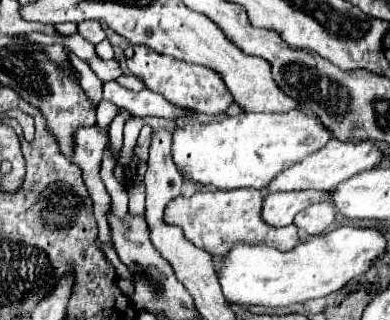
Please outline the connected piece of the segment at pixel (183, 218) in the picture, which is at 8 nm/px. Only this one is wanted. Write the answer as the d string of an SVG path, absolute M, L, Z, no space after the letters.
M232 189L232 193L212 193L212 191L196 191L190 197L176 197L166 205L164 223L178 225L184 231L184 237L196 247L204 249L210 255L224 255L232 245L270 245L274 249L286 251L298 245L298 229L290 227L272 227L266 225L260 217L264 193L258 189Z

